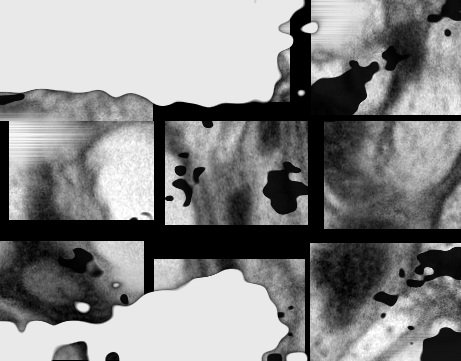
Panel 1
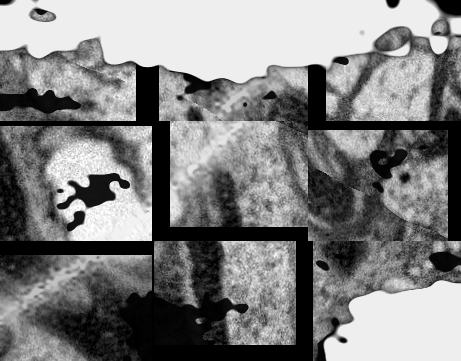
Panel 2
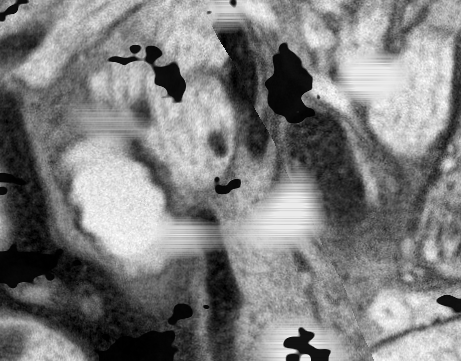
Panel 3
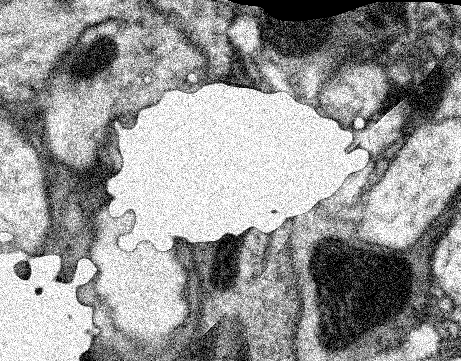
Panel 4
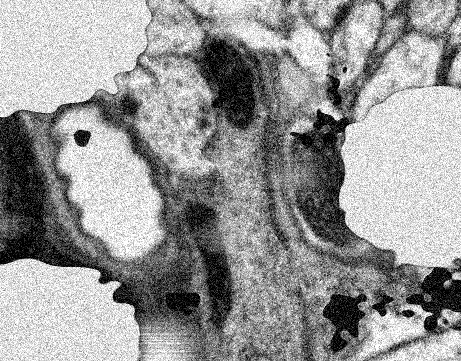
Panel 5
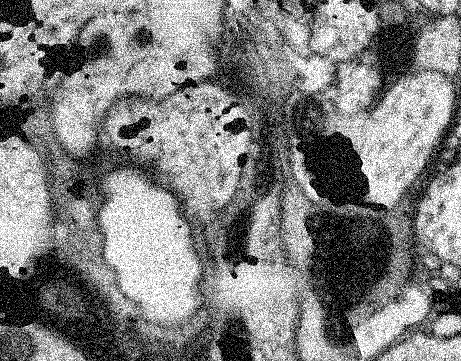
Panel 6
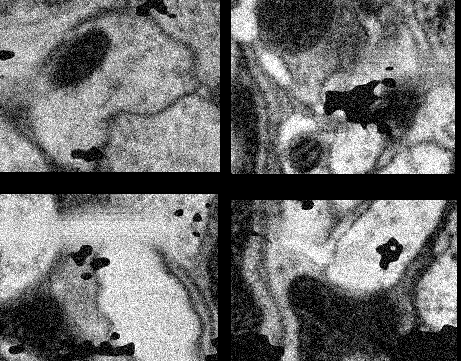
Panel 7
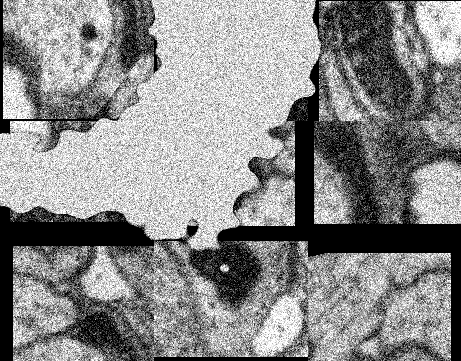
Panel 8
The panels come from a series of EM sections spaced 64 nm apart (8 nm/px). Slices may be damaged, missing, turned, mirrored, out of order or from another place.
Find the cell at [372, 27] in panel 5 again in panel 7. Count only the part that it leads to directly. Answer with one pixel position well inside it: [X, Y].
[359, 143]

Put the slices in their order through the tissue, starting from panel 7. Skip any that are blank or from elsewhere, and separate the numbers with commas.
7, 4, 6, 1, 8, 2, 3, 5

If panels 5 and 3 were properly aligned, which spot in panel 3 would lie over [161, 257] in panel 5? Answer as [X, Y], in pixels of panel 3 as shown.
[160, 253]

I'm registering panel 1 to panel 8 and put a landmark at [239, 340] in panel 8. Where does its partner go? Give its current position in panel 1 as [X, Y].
[342, 346]

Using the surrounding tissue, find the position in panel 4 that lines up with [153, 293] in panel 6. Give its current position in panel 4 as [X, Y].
[134, 303]

